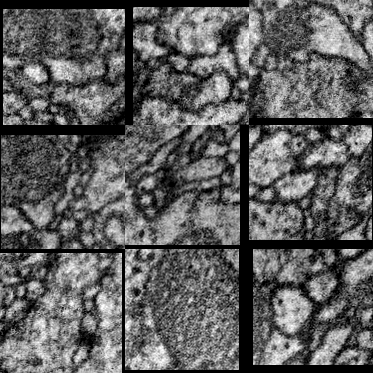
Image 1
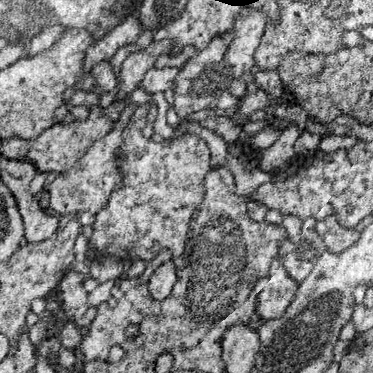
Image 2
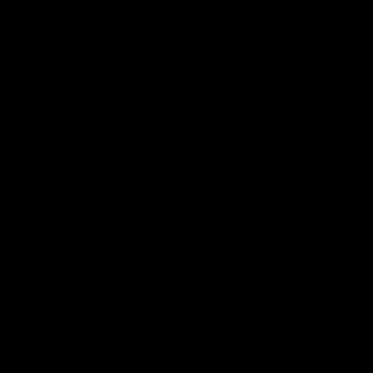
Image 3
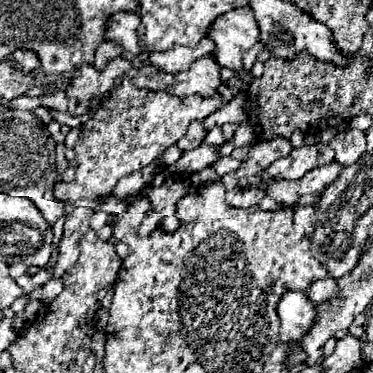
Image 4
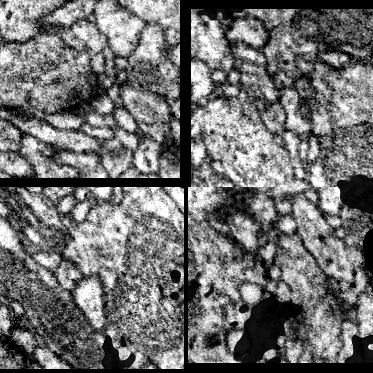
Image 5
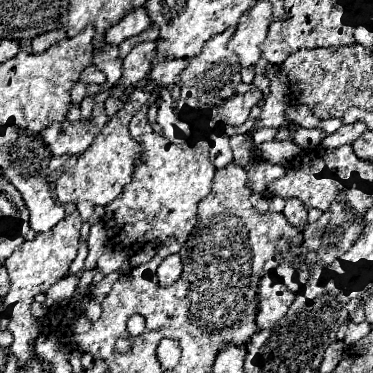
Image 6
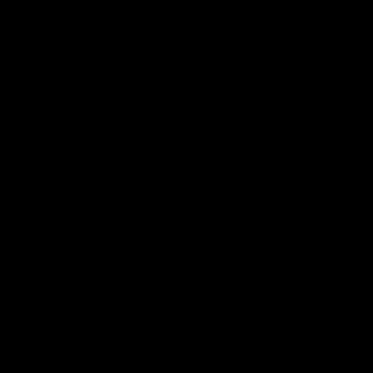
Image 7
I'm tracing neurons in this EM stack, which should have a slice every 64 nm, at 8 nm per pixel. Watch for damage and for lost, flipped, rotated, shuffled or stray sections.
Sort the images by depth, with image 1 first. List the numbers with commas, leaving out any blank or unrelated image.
1, 4, 5, 6, 2

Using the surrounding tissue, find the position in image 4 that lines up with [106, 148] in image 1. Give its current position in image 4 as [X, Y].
[95, 136]

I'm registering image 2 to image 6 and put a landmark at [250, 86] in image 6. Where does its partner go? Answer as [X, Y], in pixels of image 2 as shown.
[243, 94]

